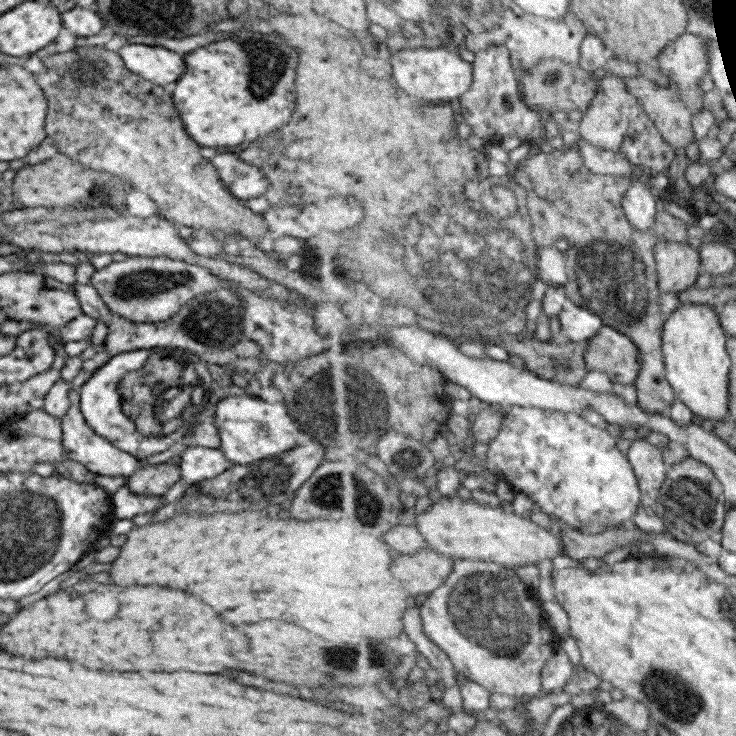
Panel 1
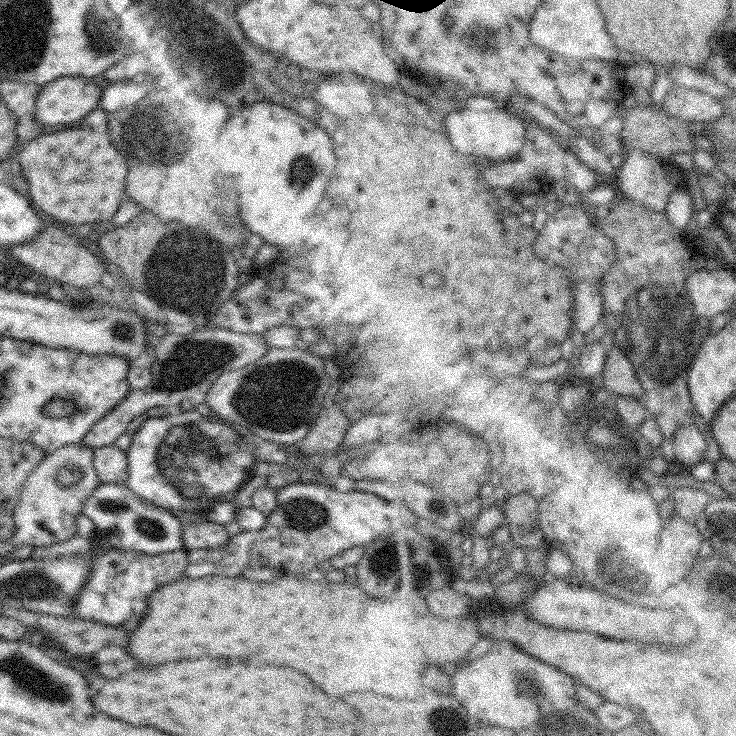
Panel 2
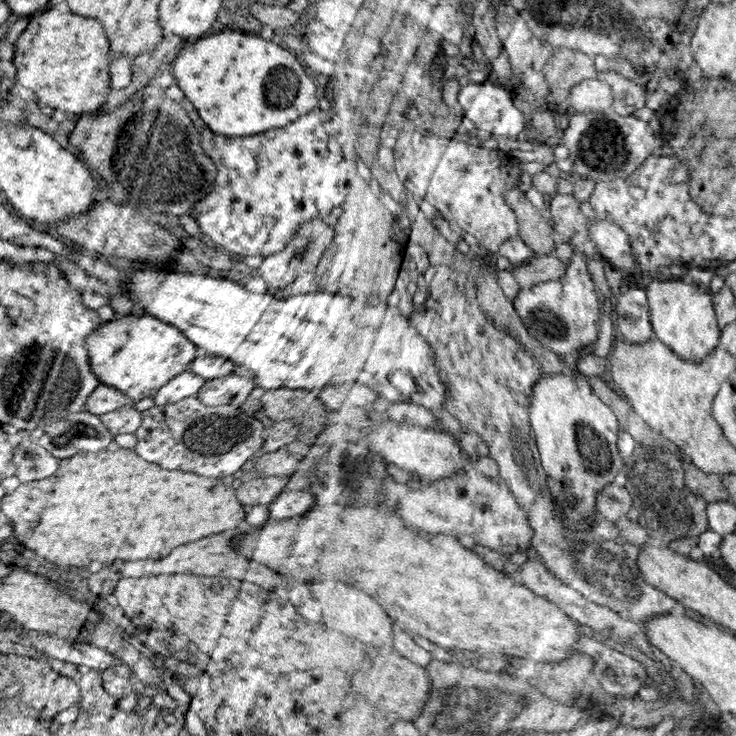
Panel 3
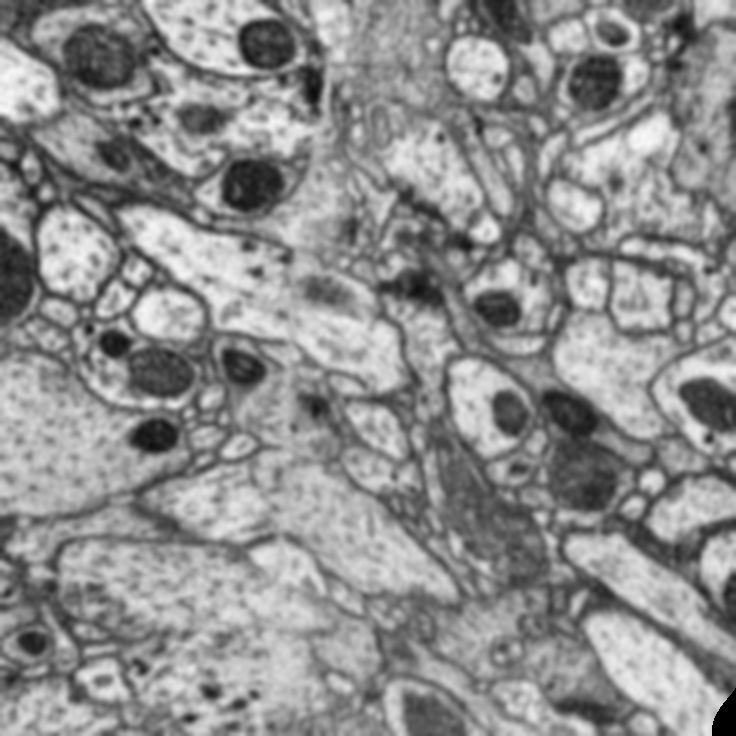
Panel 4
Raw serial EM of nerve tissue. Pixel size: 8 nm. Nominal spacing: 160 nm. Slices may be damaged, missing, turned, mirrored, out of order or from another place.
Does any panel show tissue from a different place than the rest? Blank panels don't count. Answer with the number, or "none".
none

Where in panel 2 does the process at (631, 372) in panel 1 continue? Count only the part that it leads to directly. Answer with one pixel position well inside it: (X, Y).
(619, 376)

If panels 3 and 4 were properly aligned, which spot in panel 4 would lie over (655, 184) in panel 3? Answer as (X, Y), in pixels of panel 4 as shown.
(641, 144)

